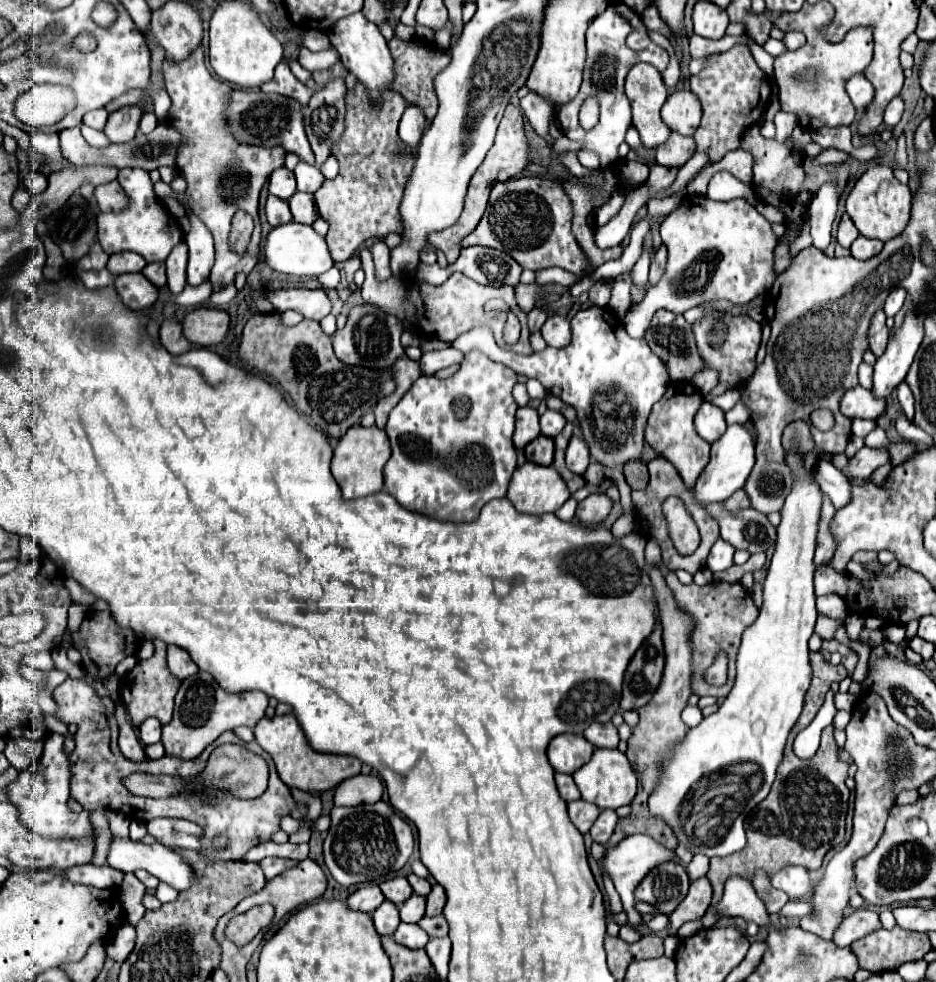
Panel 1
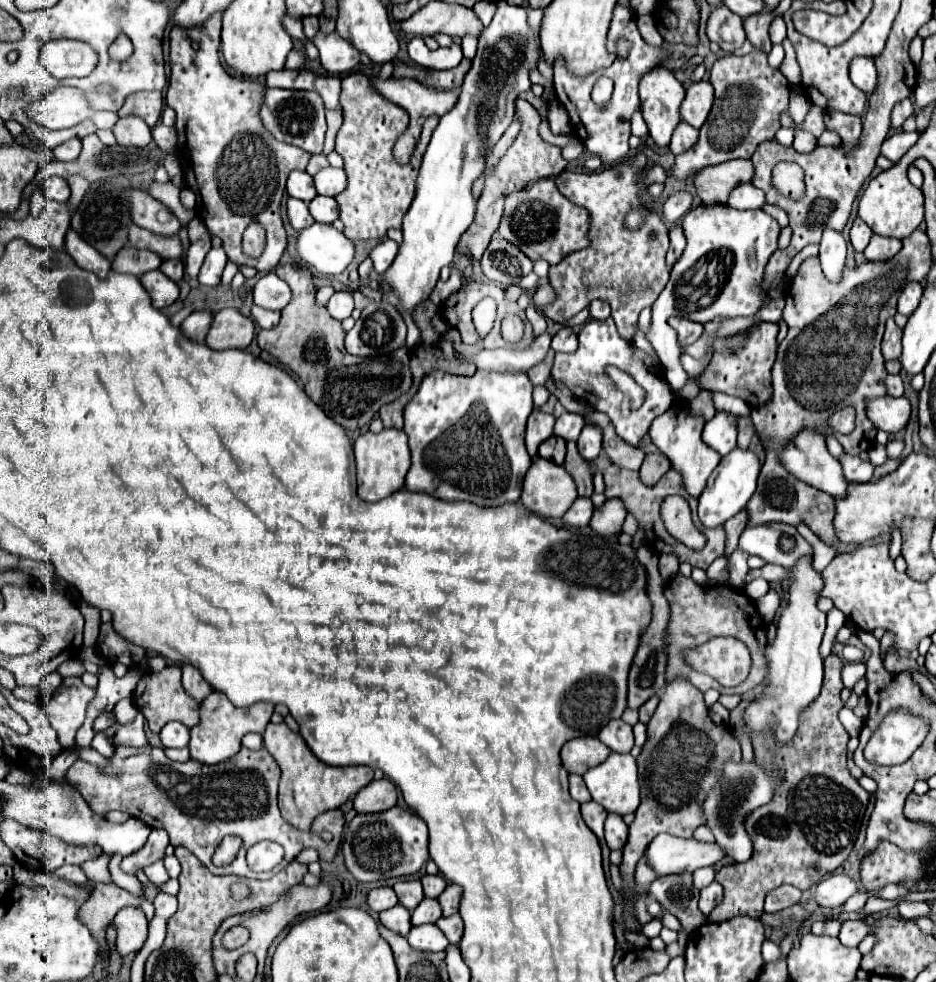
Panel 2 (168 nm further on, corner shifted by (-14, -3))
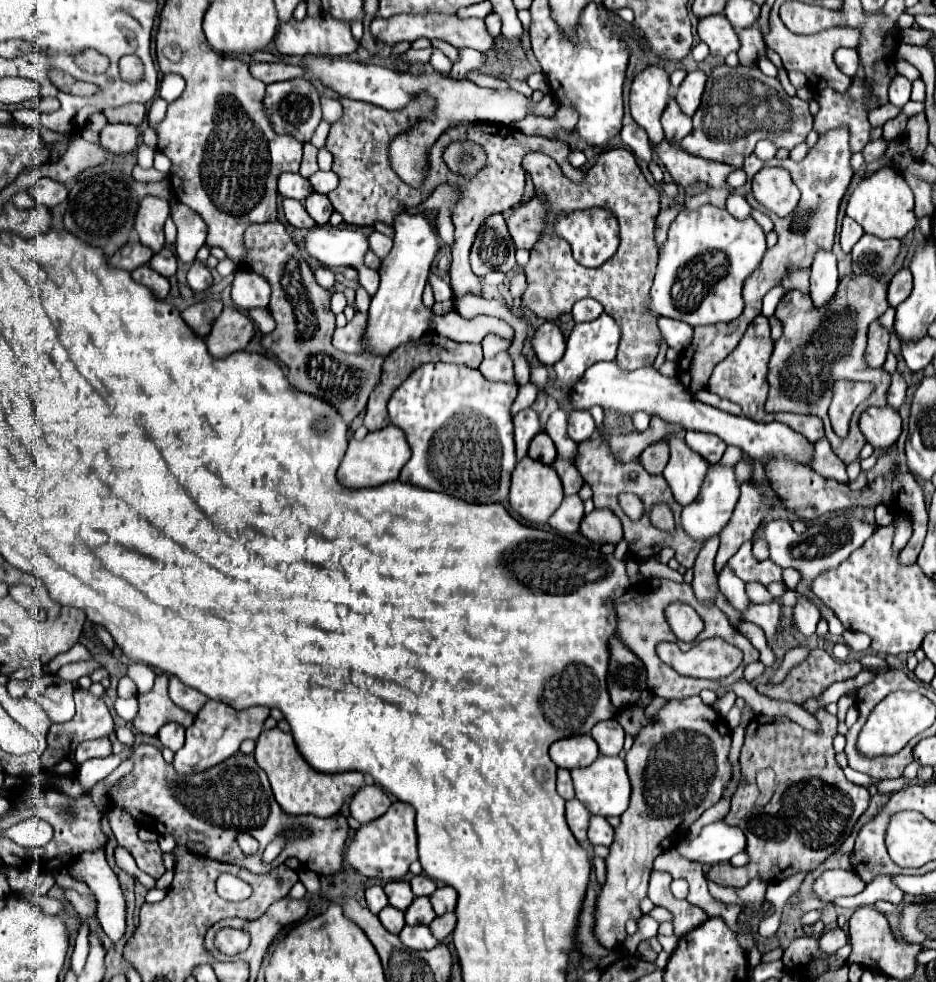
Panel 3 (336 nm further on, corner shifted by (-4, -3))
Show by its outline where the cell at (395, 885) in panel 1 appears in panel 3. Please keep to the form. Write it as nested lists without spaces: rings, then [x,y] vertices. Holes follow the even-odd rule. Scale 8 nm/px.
[[[405,880],[385,884],[385,894],[389,898],[389,904],[393,908],[399,908],[399,910],[407,910],[411,906],[413,898],[415,898],[415,894],[411,892],[409,882],[405,882]]]

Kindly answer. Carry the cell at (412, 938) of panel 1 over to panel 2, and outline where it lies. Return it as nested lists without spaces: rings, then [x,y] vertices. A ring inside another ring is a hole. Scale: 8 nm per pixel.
[[[435,924],[413,926],[407,940],[415,950],[427,950],[427,952],[443,952],[449,944],[449,940]]]

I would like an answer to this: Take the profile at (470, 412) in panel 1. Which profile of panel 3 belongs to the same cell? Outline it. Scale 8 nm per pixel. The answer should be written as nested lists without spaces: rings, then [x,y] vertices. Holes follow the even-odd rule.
[[[445,362],[421,364],[393,392],[387,404],[391,422],[407,434],[407,442],[413,452],[411,460],[403,466],[399,480],[473,504],[505,502],[509,494],[511,472],[517,464],[513,444],[513,418],[509,414],[509,406],[513,404],[515,396],[515,384],[511,386],[505,382],[491,382],[483,378],[479,370]]]

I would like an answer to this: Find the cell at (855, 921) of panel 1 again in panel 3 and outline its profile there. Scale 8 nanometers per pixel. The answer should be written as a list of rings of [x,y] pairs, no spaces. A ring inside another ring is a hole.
[[[833,928],[833,930],[827,930],[827,932],[821,934],[821,938],[819,938],[819,950],[825,952],[825,954],[833,954],[841,946],[845,946],[847,942],[849,942],[847,932],[841,930],[841,928]]]

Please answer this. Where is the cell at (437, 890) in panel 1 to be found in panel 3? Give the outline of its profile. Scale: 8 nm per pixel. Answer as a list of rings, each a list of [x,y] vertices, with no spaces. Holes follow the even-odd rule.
[[[439,886],[433,896],[429,896],[431,904],[433,904],[433,910],[437,916],[441,914],[447,914],[447,912],[453,912],[455,910],[455,904],[457,904],[457,892],[451,888],[451,886]]]

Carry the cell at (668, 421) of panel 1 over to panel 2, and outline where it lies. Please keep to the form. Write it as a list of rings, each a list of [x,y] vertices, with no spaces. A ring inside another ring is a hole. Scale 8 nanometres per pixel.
[[[681,400],[677,404],[673,404],[663,416],[655,418],[651,424],[651,430],[649,430],[653,444],[671,460],[673,468],[681,472],[687,492],[691,492],[691,496],[695,496],[695,498],[699,498],[699,494],[703,492],[703,488],[707,484],[707,478],[711,476],[711,472],[717,468],[717,464],[721,460],[719,452],[715,452],[713,448],[709,448],[703,442],[703,438],[701,438],[703,426],[705,426],[705,418],[701,414],[693,414],[689,408],[689,402]]]

